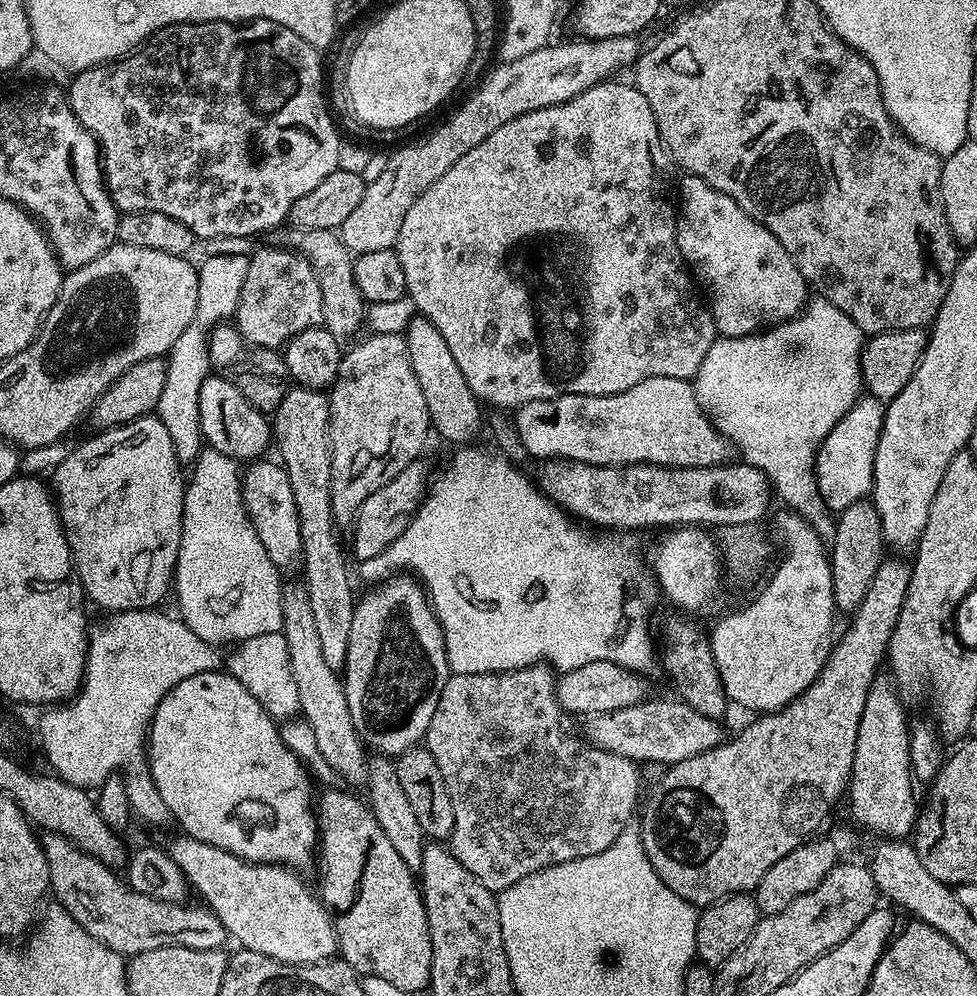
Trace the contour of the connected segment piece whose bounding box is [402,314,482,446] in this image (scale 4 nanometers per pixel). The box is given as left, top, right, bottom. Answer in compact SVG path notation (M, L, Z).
M419 314L413 315L413 320L409 322L408 329L403 329L402 335L406 346L408 347L408 353L410 354L410 366L414 366L414 378L418 378L418 387L422 390L422 398L426 398L426 410L428 411L428 423L444 440L449 440L452 444L464 444L460 446L468 446L472 439L480 432L480 424L482 428L482 416L480 420L480 408L482 409L481 401L477 400L476 396L470 390L470 382L466 382L466 378L462 375L462 369L458 367L458 362L454 362L454 354L450 354L450 346L446 346L446 338L442 338L442 334L438 334L438 330L430 323L425 316Z

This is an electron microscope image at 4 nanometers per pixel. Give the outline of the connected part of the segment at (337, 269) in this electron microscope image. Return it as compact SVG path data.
M281 226L275 229L275 243L287 246L295 250L310 262L314 274L318 278L318 290L322 290L324 299L324 323L323 327L330 330L338 338L352 336L356 327L364 320L364 308L366 301L364 295L358 290L358 282L354 282L354 256L349 252L339 235L333 230L306 230L305 228L293 228Z

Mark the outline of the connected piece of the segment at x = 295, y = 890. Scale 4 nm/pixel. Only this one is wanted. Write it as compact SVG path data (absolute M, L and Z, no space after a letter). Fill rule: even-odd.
M179 834L166 844L168 856L177 863L187 883L200 891L205 905L219 918L229 937L237 940L241 949L268 955L279 963L295 966L325 963L337 955L336 928L332 924L329 909L325 908L319 895L304 885L303 875L283 864L252 864L238 858L218 846L210 846L198 838Z

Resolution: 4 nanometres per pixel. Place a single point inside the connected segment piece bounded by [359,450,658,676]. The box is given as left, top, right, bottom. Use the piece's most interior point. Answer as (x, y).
(514, 581)

